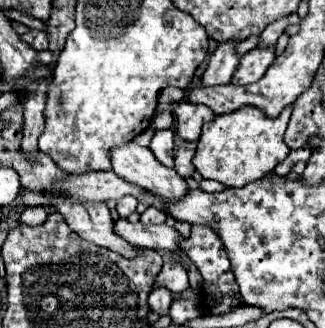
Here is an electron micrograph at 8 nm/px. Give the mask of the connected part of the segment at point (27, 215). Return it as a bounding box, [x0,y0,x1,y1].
[20,207,48,225]

